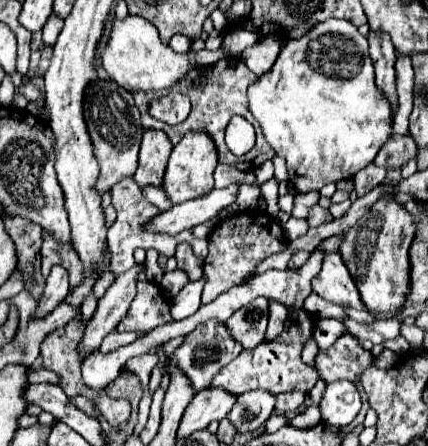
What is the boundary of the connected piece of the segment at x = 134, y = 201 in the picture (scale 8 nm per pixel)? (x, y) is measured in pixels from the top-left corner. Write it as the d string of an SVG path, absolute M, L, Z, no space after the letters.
M132 177L126 179L126 181L120 181L120 183L116 183L116 185L112 187L112 205L116 207L118 217L116 217L114 225L108 229L108 249L110 249L110 253L112 253L110 271L112 271L116 277L122 275L122 273L126 273L128 269L132 269L132 267L136 265L136 261L134 261L134 257L132 257L132 253L134 253L136 247L142 247L142 249L152 249L152 247L154 247L158 253L162 253L162 255L166 255L166 257L172 257L174 251L176 251L176 245L182 243L182 241L186 241L186 243L192 245L194 255L196 255L200 261L206 259L206 255L208 255L208 239L194 239L190 231L183 231L178 234L178 237L174 237L174 235L152 235L152 233L146 233L146 231L140 229L140 225L146 223L148 219L152 219L152 217L158 213L158 209L156 209L156 205L148 203L148 201L142 197L140 187L132 181Z

